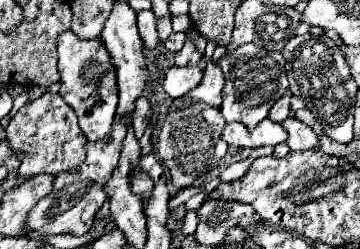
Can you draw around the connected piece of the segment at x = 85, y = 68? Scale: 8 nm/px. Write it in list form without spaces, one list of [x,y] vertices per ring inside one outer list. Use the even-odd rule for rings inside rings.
[[[70,30],[58,38],[58,68],[60,68],[60,94],[70,104],[78,116],[80,128],[88,142],[98,142],[112,130],[112,120],[118,104],[116,76],[112,74],[112,62],[100,38],[80,40]],[[92,76],[92,78],[90,78]],[[98,76],[98,80],[94,80]]]

